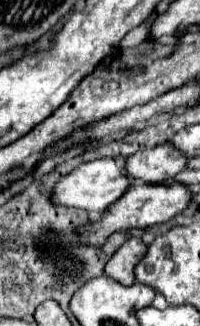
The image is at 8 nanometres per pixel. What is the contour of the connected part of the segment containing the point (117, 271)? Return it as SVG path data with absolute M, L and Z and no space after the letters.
M131 237L109 259L105 273L109 277L113 277L115 281L119 281L121 285L133 285L135 283L135 267L141 261L141 257L145 257L147 249L149 249L149 245L143 239Z

